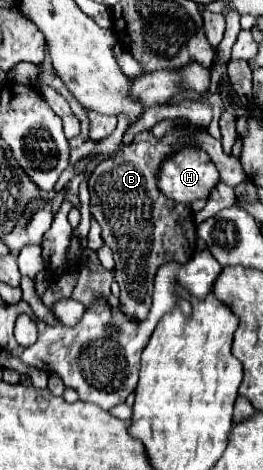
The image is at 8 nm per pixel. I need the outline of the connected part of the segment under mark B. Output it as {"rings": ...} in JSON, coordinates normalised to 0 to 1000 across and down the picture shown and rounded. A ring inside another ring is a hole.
{"rings":[[[635,281],[612,298],[506,298],[445,332],[392,340],[338,379],[346,455],[384,477],[392,515],[430,532],[437,596],[460,613],[460,655],[513,681],[551,681],[567,668],[597,570],[620,557],[711,557],[749,528],[749,477],[726,438],[627,421],[589,383],[605,345],[658,311],[673,319],[703,306],[719,306],[719,298],[696,298],[688,281]]]}

